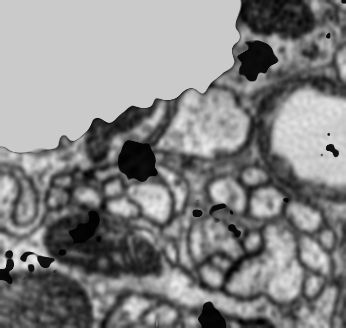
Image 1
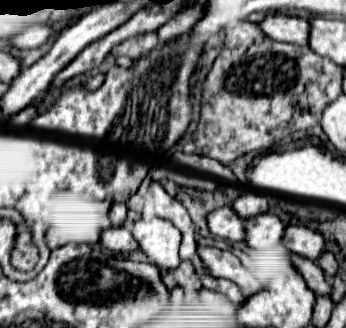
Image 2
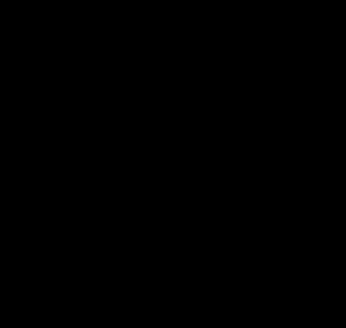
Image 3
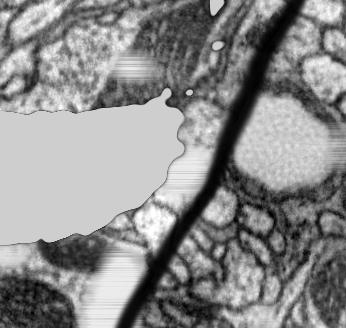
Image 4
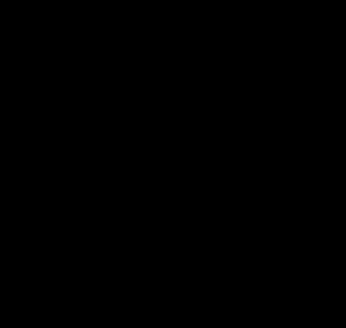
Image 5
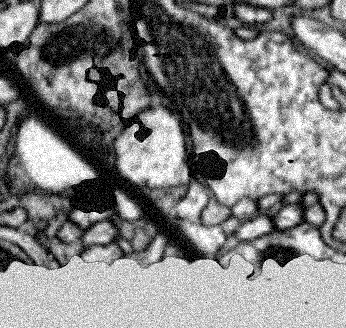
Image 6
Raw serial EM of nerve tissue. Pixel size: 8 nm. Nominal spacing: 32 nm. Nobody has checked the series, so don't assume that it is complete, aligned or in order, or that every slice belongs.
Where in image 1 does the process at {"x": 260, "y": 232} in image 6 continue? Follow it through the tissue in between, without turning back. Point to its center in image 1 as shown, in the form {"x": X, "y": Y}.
{"x": 119, "y": 207}

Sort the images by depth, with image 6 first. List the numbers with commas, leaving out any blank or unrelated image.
6, 4, 2, 1

